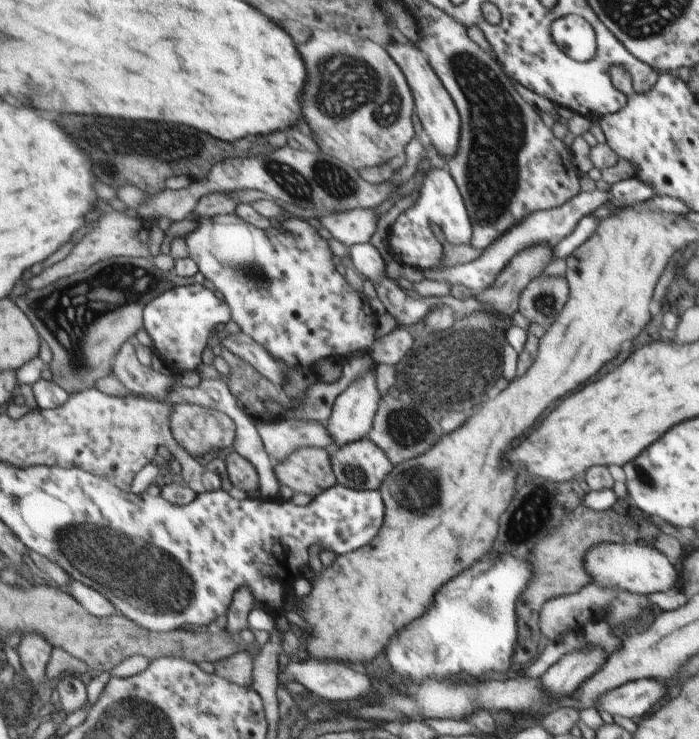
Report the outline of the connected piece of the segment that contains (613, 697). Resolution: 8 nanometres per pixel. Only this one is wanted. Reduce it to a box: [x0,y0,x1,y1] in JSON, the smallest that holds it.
[594,680,666,718]

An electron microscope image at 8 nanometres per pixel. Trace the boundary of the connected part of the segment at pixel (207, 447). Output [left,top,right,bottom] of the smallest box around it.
[172,403,237,462]

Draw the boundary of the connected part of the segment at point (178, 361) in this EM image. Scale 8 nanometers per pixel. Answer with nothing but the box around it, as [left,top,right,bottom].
[146,279,231,372]

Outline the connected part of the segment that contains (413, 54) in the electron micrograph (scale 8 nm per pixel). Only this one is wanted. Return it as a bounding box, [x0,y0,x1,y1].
[386,38,461,159]

